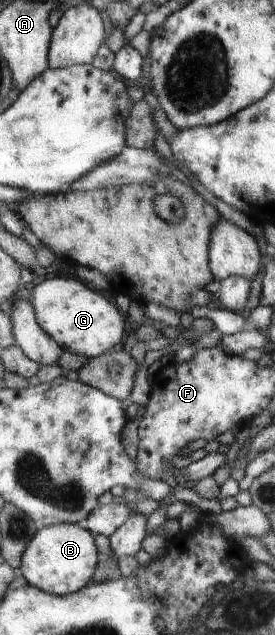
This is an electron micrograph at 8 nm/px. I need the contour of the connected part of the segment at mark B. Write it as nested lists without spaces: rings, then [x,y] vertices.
[[[61,523],[40,527],[21,557],[21,572],[28,584],[49,594],[67,596],[85,589],[97,566],[97,542],[79,525]]]

